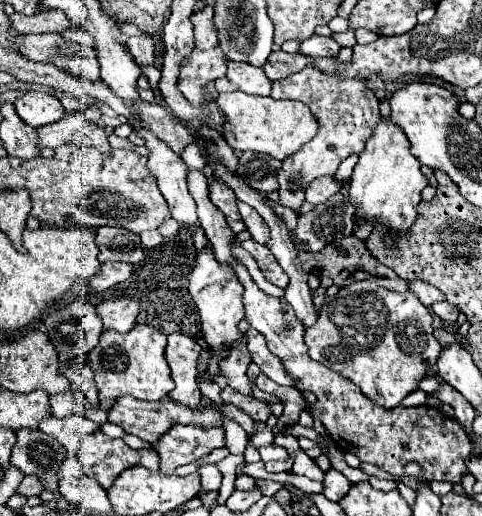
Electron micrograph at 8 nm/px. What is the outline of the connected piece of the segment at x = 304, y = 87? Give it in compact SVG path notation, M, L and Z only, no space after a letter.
M306 68L298 74L292 74L286 80L278 80L272 84L272 98L278 100L300 100L304 102L312 114L316 116L320 128L318 134L302 146L302 150L290 158L286 158L282 164L282 172L278 174L278 194L280 204L300 214L300 206L304 202L304 190L308 184L320 176L336 174L342 160L346 160L350 154L360 154L364 150L364 144L372 136L374 126L380 120L378 110L378 98L372 90L364 86L362 78L330 78L322 74L320 70Z

